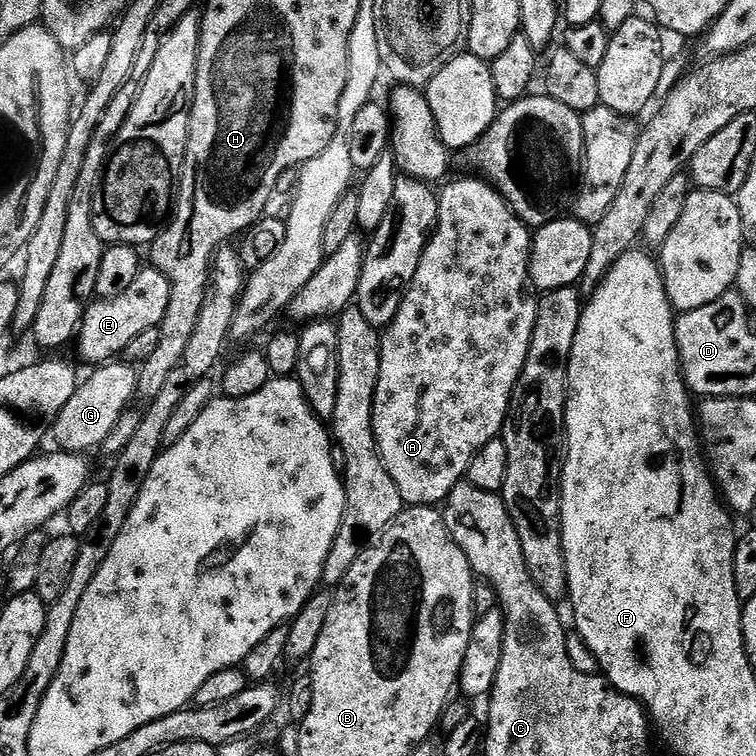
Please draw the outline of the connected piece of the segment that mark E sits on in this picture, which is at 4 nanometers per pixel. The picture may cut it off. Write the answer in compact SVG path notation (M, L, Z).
M151 266L141 267L137 272L134 282L117 296L93 299L89 308L84 308L78 322L86 322L86 328L78 328L78 331L86 336L88 356L100 356L105 362L111 361L123 348L128 348L132 340L139 338L143 332L148 332L157 327L163 321L168 309L168 299L171 296L171 285L167 277Z

